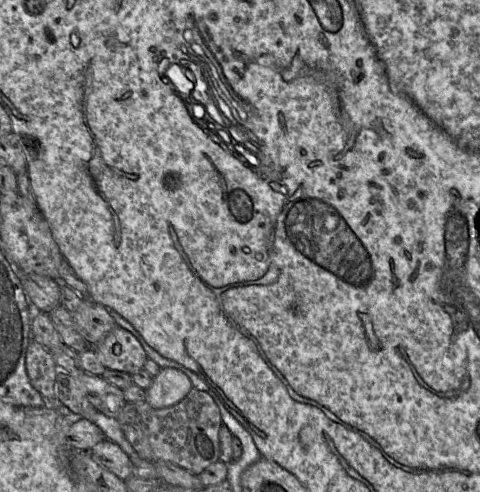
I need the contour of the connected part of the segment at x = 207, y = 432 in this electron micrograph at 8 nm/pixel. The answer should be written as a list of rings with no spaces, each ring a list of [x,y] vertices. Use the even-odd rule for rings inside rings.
[[[194,387],[177,404],[156,409],[145,402],[127,402],[116,418],[139,455],[150,461],[167,461],[195,475],[220,459],[219,430],[221,413],[212,396]]]

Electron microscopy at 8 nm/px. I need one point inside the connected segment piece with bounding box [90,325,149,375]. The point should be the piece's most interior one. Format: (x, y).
(119, 350)

